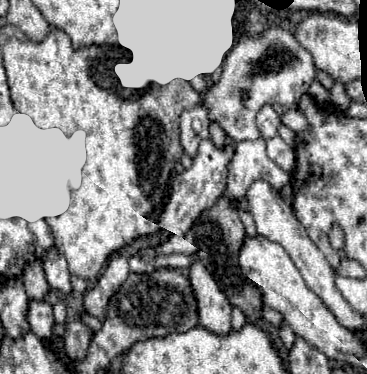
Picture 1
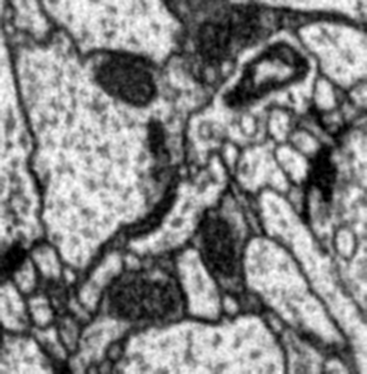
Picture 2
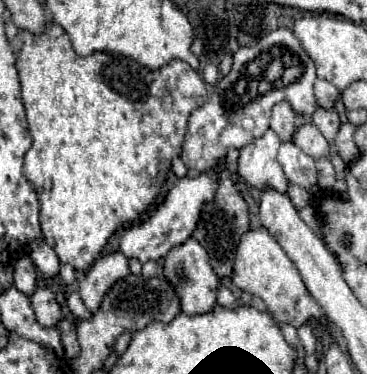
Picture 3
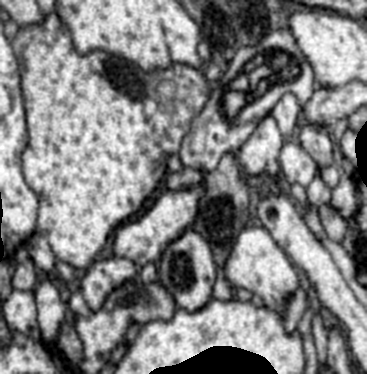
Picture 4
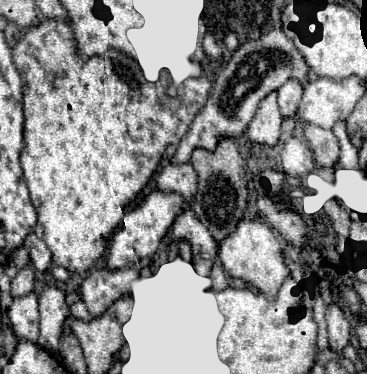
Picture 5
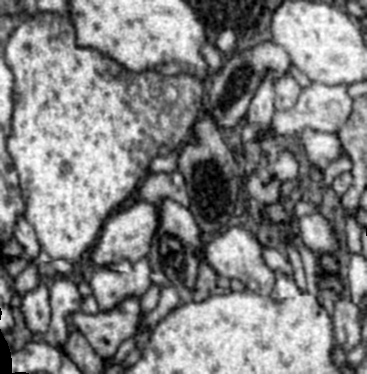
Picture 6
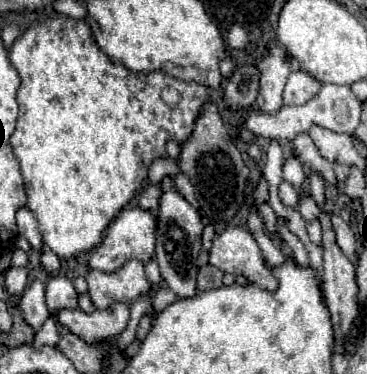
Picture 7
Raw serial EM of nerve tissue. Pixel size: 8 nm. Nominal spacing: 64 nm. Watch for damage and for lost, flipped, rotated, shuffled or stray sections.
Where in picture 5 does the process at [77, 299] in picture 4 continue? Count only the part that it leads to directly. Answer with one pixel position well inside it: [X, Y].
[78, 310]

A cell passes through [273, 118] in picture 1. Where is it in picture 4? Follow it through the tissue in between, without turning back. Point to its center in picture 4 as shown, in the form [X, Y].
[286, 112]

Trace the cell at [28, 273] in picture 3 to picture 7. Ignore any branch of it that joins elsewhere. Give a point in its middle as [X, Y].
[16, 279]

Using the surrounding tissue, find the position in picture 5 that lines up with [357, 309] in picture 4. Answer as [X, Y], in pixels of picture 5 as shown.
[357, 302]

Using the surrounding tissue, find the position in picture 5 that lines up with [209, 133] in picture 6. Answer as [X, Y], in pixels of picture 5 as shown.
[217, 127]

